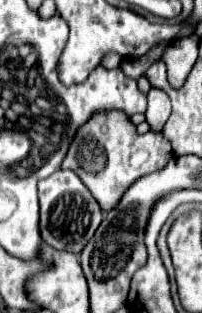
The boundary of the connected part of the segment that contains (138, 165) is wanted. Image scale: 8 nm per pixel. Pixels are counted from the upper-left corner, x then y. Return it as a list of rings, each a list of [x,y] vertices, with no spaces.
[[[121,111],[97,113],[77,133],[79,135],[75,135],[61,169],[71,169],[79,175],[95,201],[99,201],[103,215],[115,209],[119,197],[123,197],[131,181],[161,169],[173,157],[171,143],[163,137],[162,132],[149,131],[145,135],[137,135],[135,125]]]

